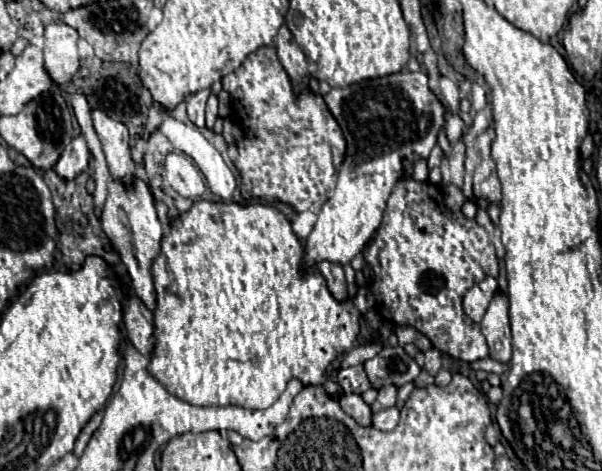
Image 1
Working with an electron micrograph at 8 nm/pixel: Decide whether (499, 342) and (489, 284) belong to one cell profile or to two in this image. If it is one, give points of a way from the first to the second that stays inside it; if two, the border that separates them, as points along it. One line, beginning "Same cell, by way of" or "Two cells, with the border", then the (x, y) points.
Two cells, with the border (479, 323), (483, 320), (484, 314), (486, 313), (486, 310), (488, 309), (488, 306), (490, 305), (492, 298), (495, 296), (495, 293), (499, 291)

